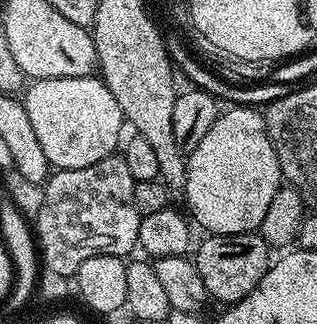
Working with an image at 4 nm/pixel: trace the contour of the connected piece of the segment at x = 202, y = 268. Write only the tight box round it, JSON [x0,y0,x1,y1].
[195,232,271,305]

